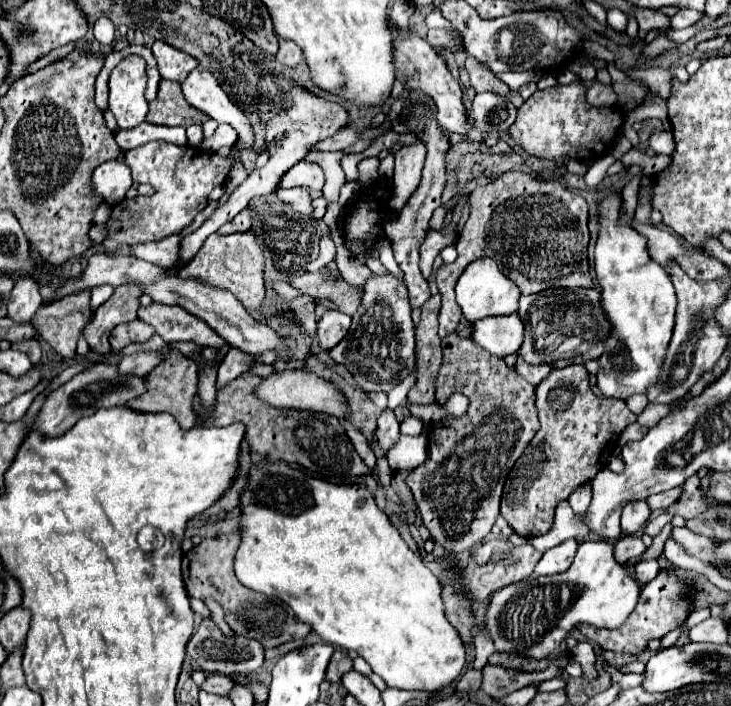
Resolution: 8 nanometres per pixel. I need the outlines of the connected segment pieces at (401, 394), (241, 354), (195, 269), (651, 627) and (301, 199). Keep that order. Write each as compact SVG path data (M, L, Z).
M415 365L415 369L413 369L413 373L405 377L405 381L401 381L397 387L393 387L393 389L389 391L389 407L391 407L391 409L395 409L397 405L401 405L401 403L407 399L407 393L409 393L409 389L415 385L415 381L417 381L417 365Z
M231 347L229 353L227 353L227 357L225 357L225 361L219 367L217 387L219 389L225 387L227 383L231 383L233 379L237 379L239 375L247 373L255 363L269 363L271 365L271 363L275 363L275 359L277 359L275 351L267 351L267 353L255 357L255 355L247 355L245 351L241 351L237 347Z
M253 231L245 233L233 233L233 235L219 235L213 233L205 239L203 247L199 253L179 269L177 273L181 279L197 279L207 285L227 289L231 291L245 309L249 311L259 311L265 297L267 289L263 283L263 251L261 251L261 241Z
M669 565L665 571L661 571L651 583L647 583L639 595L639 603L633 609L633 613L625 619L625 623L619 629L595 629L589 625L579 625L577 629L591 641L595 641L605 651L617 651L617 653L639 653L645 649L645 645L651 639L661 639L669 631L681 627L687 617L693 611L691 593L695 589L695 583L689 579L681 579L675 573L669 573L673 565Z
M301 187L281 189L281 191L277 191L277 197L283 203L291 205L293 211L297 211L301 215L311 215L311 197L309 197L309 193L305 189L301 189Z

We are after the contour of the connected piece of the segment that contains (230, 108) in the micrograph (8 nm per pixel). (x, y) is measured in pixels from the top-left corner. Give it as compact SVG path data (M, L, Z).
M203 67L193 69L181 87L183 87L185 101L191 107L203 111L217 123L229 123L237 131L239 143L245 149L253 149L255 133L251 121L235 103L231 103L231 99L227 97L227 93L217 83L211 71L205 71Z

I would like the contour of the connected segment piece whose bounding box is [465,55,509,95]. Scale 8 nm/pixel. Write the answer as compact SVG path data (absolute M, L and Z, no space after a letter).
M467 57L465 61L465 69L469 73L469 79L471 79L471 85L473 89L479 93L479 91L493 91L493 93L499 93L499 95L507 95L509 93L509 87L481 61L477 61L475 57Z

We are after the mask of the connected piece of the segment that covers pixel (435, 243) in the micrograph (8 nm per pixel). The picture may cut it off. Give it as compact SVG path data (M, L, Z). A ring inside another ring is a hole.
M443 229L441 231L429 231L423 245L421 245L421 273L429 281L431 271L433 271L433 261L439 255L439 251L447 245L455 243L455 235L447 235Z

